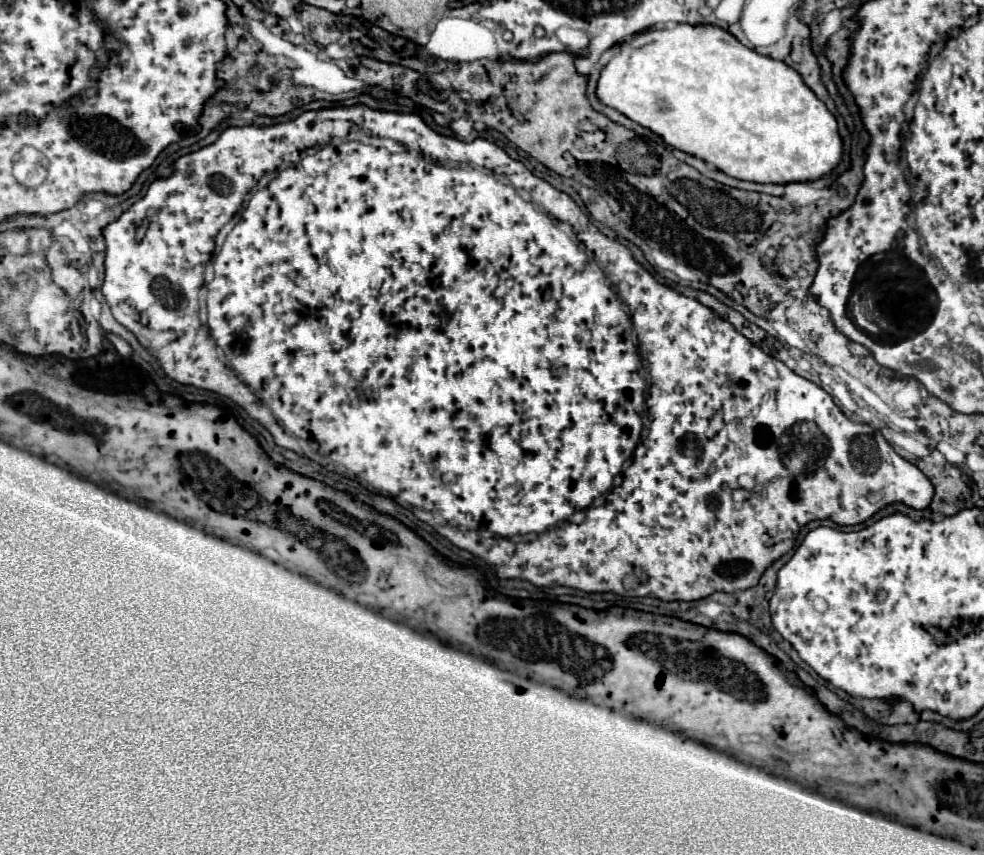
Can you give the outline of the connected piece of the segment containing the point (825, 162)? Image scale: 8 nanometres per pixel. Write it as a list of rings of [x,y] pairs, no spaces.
[[[676,24],[674,28],[630,34],[620,52],[604,66],[596,96],[636,124],[648,128],[668,146],[696,156],[720,172],[750,182],[806,182],[828,174],[842,158],[836,118],[784,62],[742,46],[730,32],[710,24]]]

